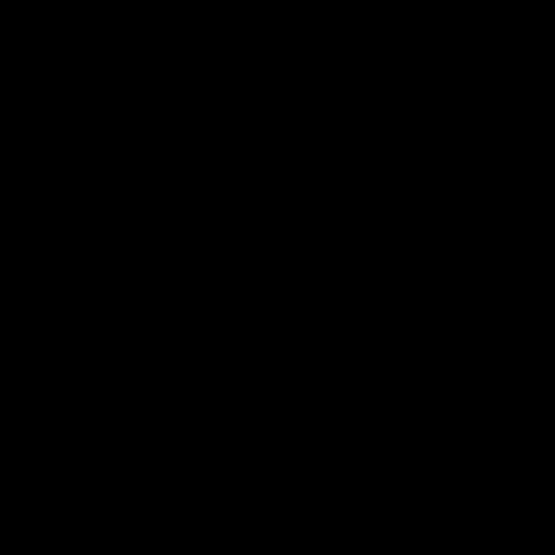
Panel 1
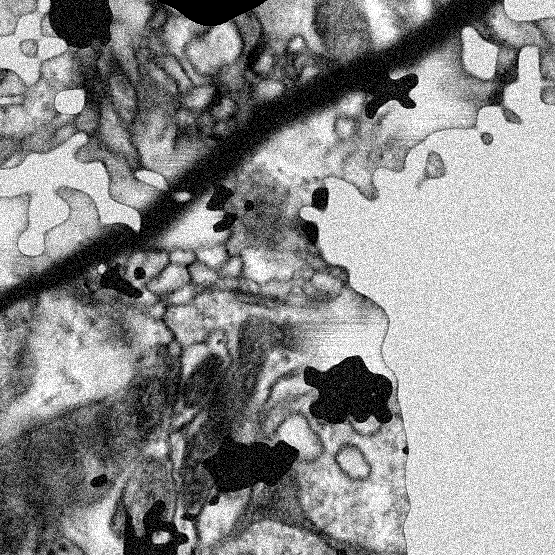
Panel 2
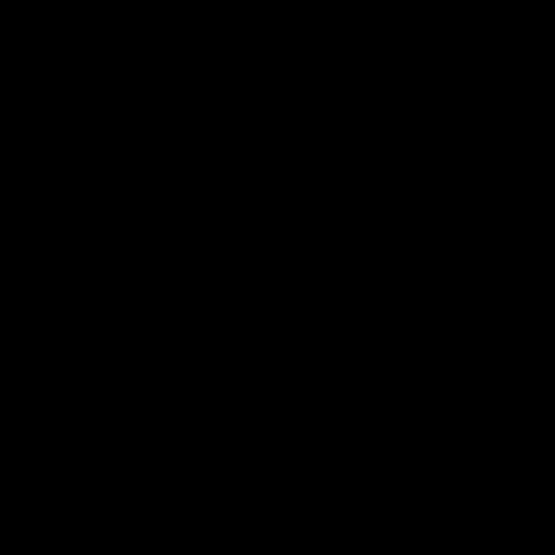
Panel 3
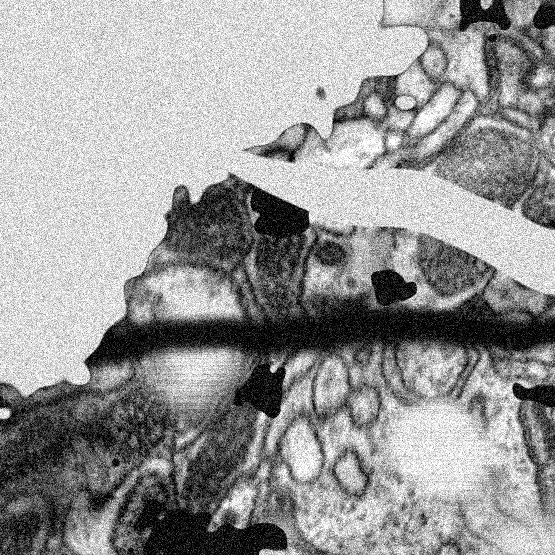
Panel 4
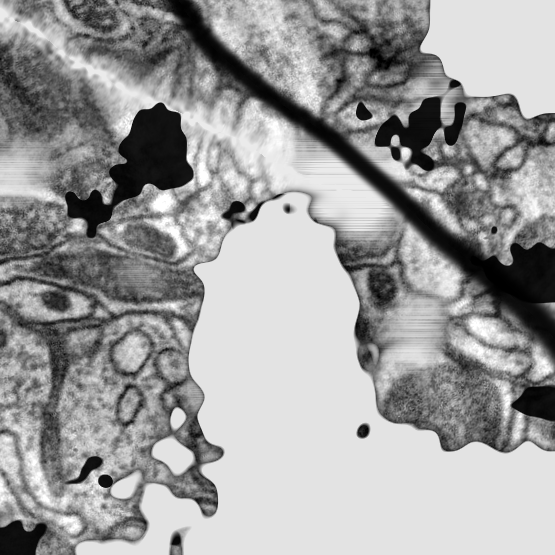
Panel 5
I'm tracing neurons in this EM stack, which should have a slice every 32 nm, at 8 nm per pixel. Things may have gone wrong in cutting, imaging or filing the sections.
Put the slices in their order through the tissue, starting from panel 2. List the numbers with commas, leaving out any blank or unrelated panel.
2, 4, 5

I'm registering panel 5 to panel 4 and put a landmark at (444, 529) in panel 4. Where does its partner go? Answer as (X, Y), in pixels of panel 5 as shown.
(99, 515)

